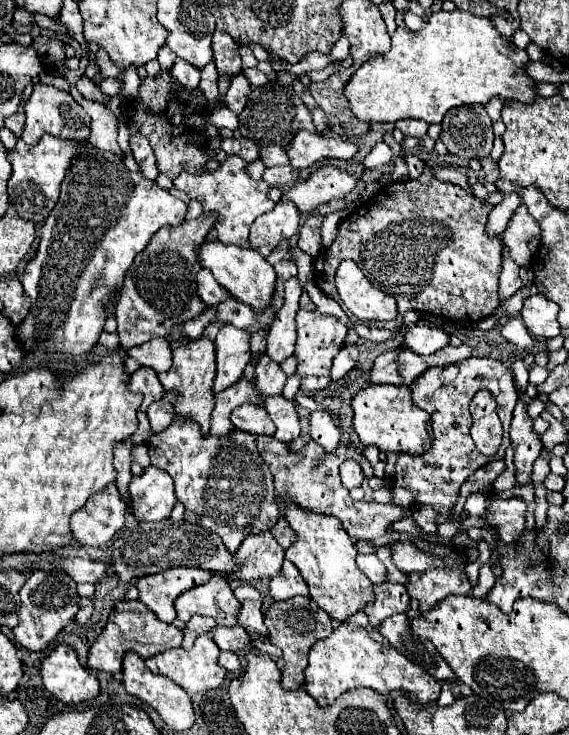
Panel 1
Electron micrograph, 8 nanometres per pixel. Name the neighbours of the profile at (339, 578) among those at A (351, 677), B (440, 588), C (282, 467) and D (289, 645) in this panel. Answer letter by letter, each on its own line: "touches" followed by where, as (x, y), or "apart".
A: touches (351, 615)
B: apart
C: touches (323, 514)
D: touches (319, 606)

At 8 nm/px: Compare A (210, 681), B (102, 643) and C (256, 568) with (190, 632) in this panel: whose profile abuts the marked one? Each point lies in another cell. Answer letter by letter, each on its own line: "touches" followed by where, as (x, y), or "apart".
A: touches (194, 641)
B: touches (182, 638)
C: apart

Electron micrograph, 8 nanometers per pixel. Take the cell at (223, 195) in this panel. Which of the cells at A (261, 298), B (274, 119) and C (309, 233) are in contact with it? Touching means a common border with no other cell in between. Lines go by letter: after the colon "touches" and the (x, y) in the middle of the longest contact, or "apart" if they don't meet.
A: touches (232, 244)
B: apart
C: apart

